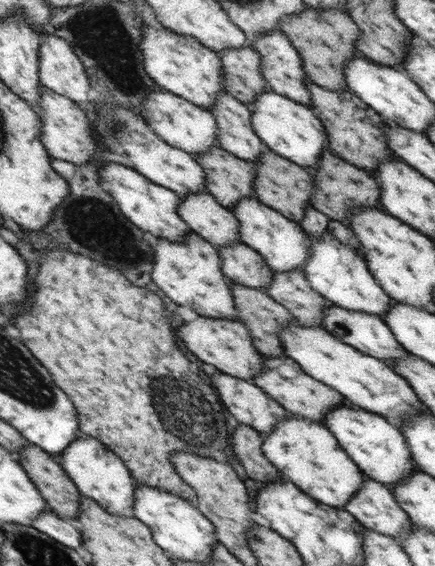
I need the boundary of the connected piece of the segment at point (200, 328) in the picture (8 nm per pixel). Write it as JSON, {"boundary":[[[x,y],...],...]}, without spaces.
{"boundary":[[[199,316],[177,327],[177,337],[183,339],[185,349],[191,351],[195,357],[233,377],[252,383],[254,377],[262,370],[263,355],[253,345],[250,333],[239,320]]]}

